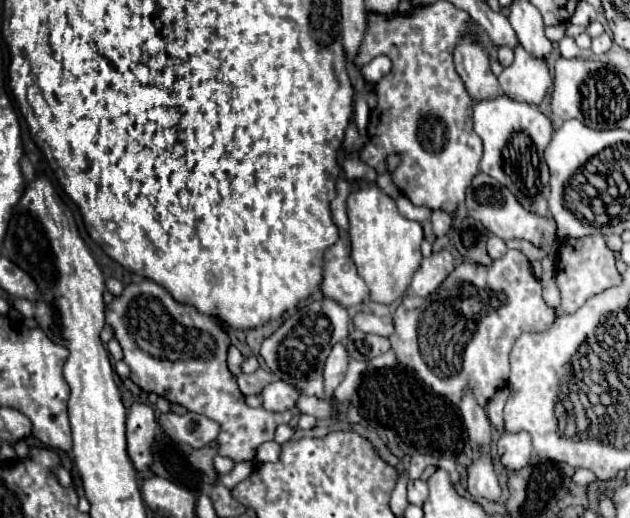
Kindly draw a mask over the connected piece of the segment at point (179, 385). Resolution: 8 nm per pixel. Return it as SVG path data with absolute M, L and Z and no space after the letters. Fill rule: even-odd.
M149 279L127 285L121 297L115 297L113 303L107 305L105 321L113 327L123 347L123 361L131 369L131 381L143 391L157 393L169 403L183 405L193 413L217 421L221 428L217 438L218 454L235 463L253 459L257 447L273 439L275 427L289 423L291 417L308 414L321 419L330 416L328 403L315 396L304 399L301 395L294 408L285 413L247 407L235 375L227 369L227 349L231 341L221 323L199 313L195 307L177 303L161 285Z

